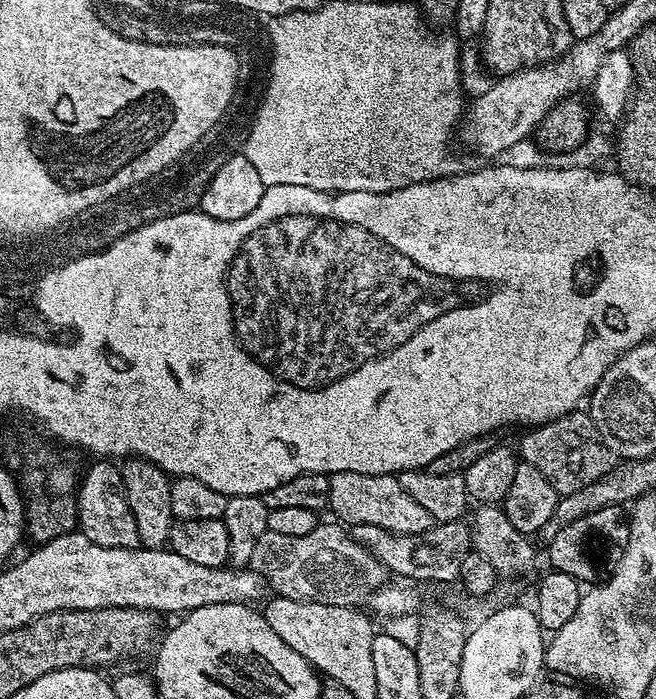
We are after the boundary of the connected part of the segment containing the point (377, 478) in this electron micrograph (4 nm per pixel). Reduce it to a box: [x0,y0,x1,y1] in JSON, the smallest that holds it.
[328,472,434,536]

